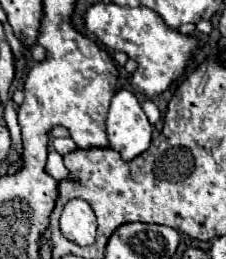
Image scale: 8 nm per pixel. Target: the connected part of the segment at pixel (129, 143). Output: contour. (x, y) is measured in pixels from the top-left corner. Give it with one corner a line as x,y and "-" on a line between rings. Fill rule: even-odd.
119,90
113,96
107,114
109,146
129,162
149,148
151,132
153,128
135,94
129,90

